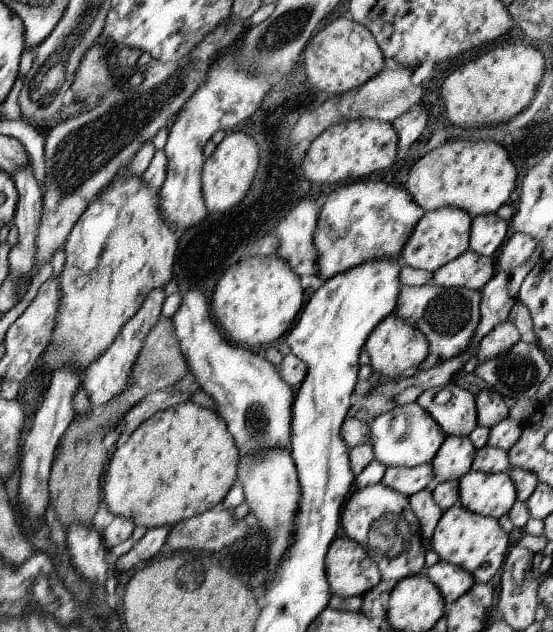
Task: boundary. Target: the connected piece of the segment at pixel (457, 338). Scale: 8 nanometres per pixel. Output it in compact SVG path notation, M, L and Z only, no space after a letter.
M432 284L420 287L402 285L398 294L400 316L406 324L419 328L428 340L429 353L419 370L426 371L466 352L480 324L481 292L469 288L444 288Z

